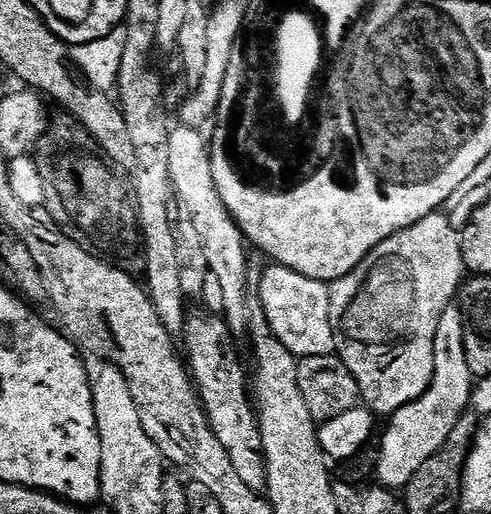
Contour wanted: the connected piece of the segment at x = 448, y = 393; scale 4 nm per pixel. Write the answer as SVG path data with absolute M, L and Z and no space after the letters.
M449 306L443 317L439 317L439 329L435 329L435 373L431 385L418 399L403 405L403 409L399 409L388 420L389 428L381 439L381 451L376 452L375 479L380 486L394 493L404 489L419 467L444 445L470 406L471 396L465 392L465 374L469 366L464 332L465 322L460 306Z

